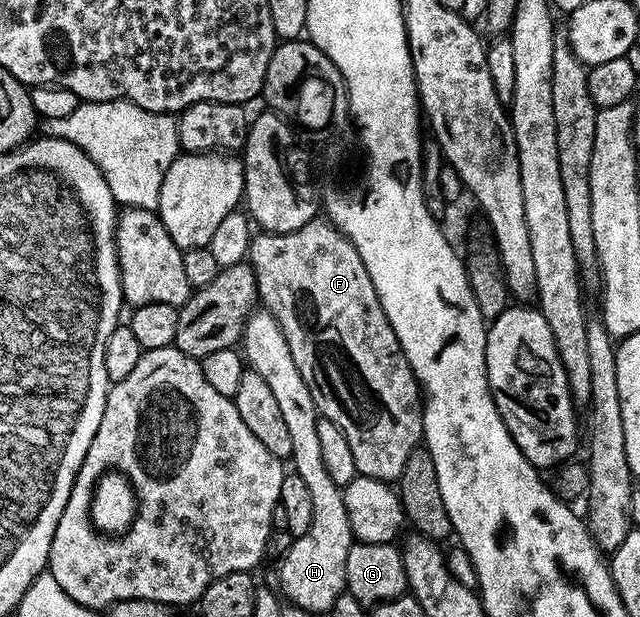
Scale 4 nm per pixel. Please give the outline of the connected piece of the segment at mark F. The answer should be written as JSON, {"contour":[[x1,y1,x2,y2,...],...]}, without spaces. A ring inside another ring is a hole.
{"contour":[[316,217,308,221,300,229,283,235,258,233,251,238,248,262,254,270,258,282,258,298,261,306,276,317,280,329,284,333,284,341,288,341,288,349,292,353,292,361,296,361,296,369,300,369,300,377,304,377,304,385,312,393,312,401,323,419,332,421,348,437,348,446,352,448,352,458,356,460,359,475,367,475,373,479,396,481,404,473,404,465,408,457,423,442,422,438,422,405,424,396,420,390,418,378,414,375,412,365,408,365,408,357,380,305,380,297,376,297,376,289,372,285,372,277,368,277,368,269,364,269,364,261,360,261,360,253,352,245,348,236,342,234,333,222]]}

